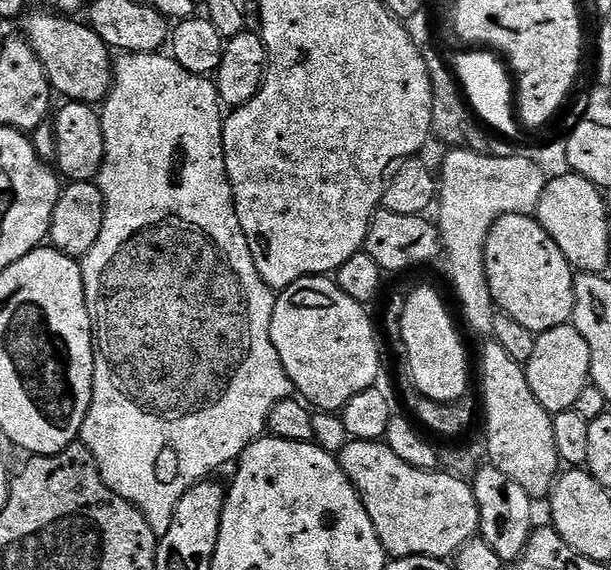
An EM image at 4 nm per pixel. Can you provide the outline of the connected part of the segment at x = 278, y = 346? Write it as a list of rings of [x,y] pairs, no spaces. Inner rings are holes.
[[[327,275],[304,276],[277,295],[270,338],[293,389],[313,409],[339,413],[354,394],[377,387],[380,344],[368,311]]]

